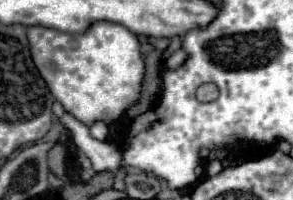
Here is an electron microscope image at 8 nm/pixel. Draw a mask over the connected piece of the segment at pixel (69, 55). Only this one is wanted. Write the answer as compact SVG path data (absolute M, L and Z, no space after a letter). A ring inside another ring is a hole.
M111 21L91 23L85 33L63 33L49 27L27 27L31 57L45 79L51 95L69 115L85 123L111 123L119 119L141 95L145 73L143 55L137 37L123 25Z

